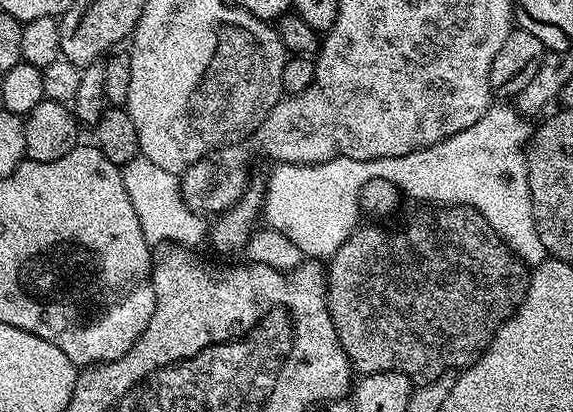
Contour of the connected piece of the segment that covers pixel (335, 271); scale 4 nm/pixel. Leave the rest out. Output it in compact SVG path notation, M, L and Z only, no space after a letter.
M437 204L432 208L417 208L413 215L402 226L393 226L390 230L384 230L384 225L362 225L350 234L347 241L339 247L327 262L327 281L325 283L325 307L329 309L331 324L339 336L339 344L343 352L347 352L349 363L358 375L378 374L379 372L403 372L414 384L421 382L433 382L436 378L444 376L448 370L460 372L465 367L475 364L479 356L491 344L495 332L511 315L519 308L521 301L525 299L525 293L529 287L530 267L521 259L516 258L512 248L506 244L483 220L483 216L475 208L470 206L458 206L456 204Z

